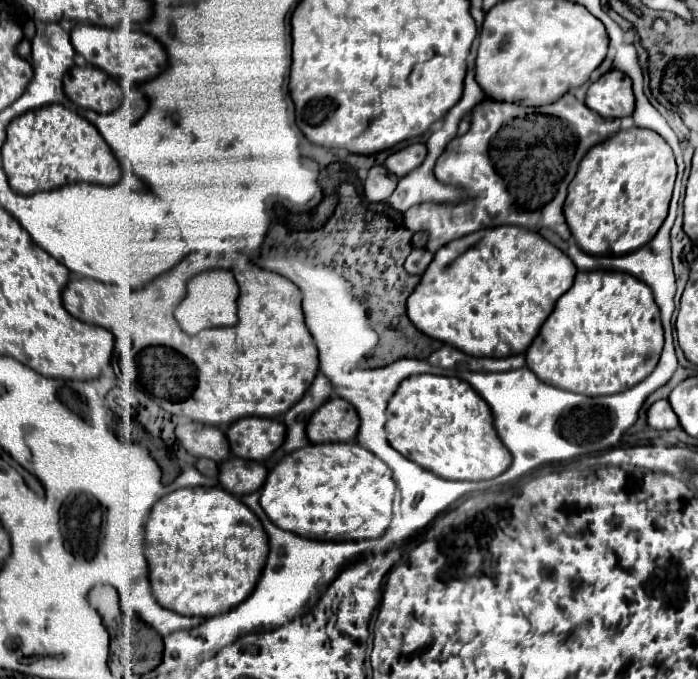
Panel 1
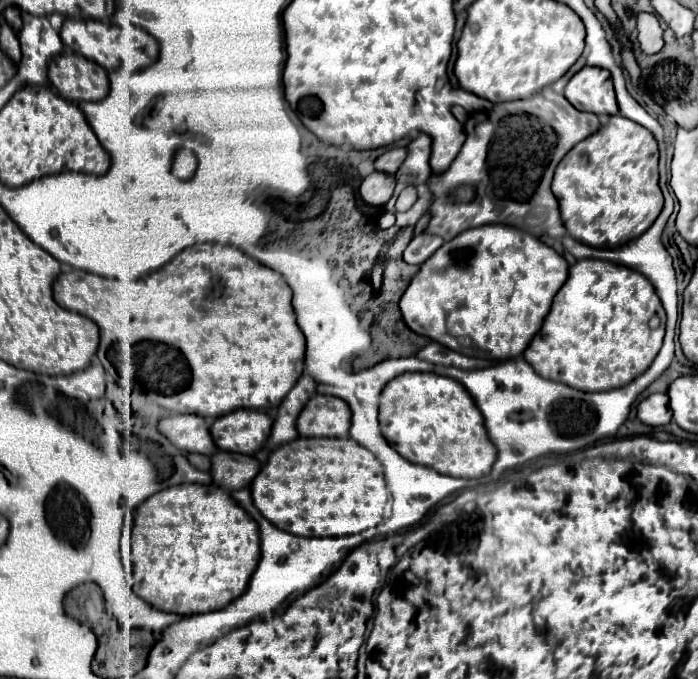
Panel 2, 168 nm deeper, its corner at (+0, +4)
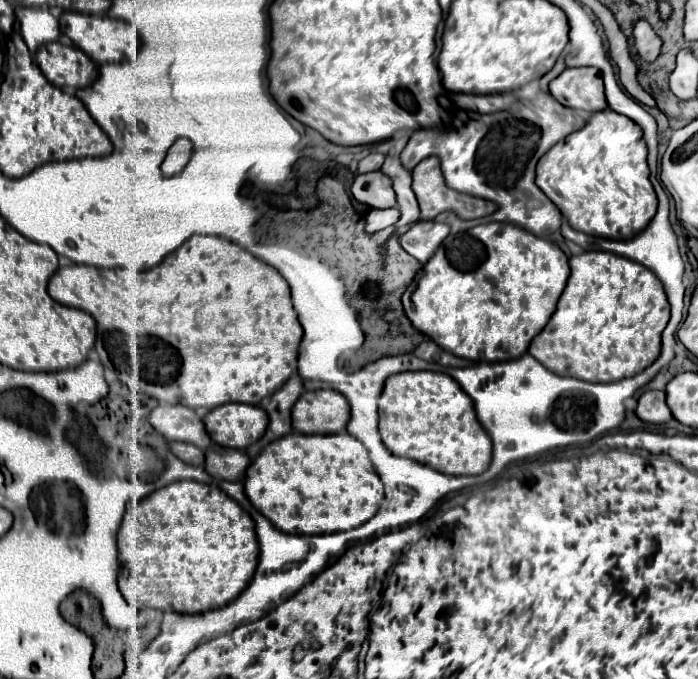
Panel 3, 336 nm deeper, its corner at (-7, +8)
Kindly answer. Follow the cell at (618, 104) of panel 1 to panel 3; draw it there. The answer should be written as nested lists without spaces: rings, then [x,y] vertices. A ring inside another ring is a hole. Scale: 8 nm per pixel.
[[[566,68],[550,82],[548,92],[562,106],[574,110],[600,112],[608,106],[604,100],[604,84],[596,68]]]

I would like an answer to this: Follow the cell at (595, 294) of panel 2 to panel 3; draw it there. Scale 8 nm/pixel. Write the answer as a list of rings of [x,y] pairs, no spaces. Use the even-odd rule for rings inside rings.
[[[600,250],[572,256],[570,270],[572,274],[558,300],[558,308],[544,330],[530,342],[528,354],[556,374],[586,382],[614,382],[648,368],[660,354],[660,336],[670,320],[670,304],[656,274],[634,260]]]

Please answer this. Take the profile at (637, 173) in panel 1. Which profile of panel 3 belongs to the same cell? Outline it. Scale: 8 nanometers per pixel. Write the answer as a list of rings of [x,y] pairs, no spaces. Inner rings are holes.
[[[610,108],[592,114],[584,128],[572,132],[568,138],[554,144],[536,164],[536,186],[558,206],[568,224],[580,232],[592,236],[604,236],[614,240],[626,240],[636,236],[648,226],[648,220],[656,214],[656,194],[648,180],[646,144],[642,140],[640,126]]]

